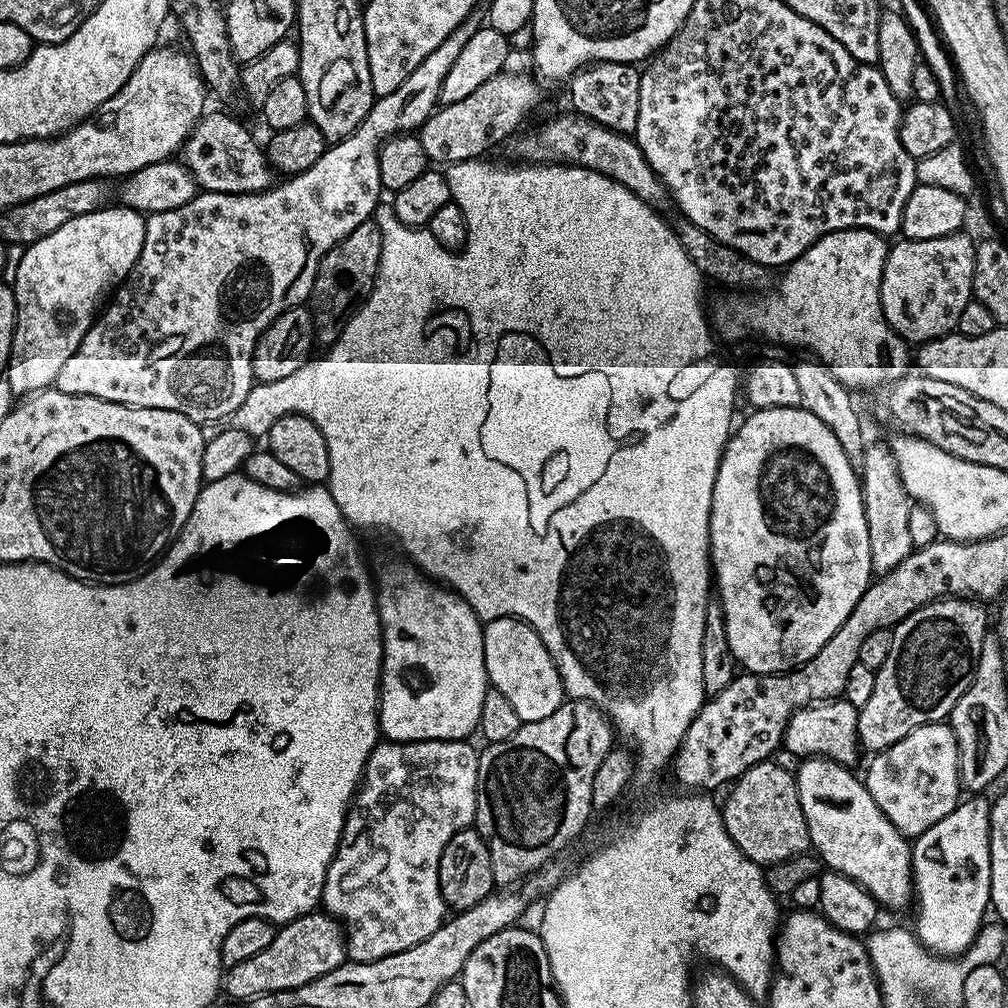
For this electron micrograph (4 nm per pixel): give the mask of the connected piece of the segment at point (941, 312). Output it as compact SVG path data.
M963 230L951 232L940 238L897 240L897 244L893 243L889 247L880 287L882 314L886 322L905 342L913 342L912 340L925 342L951 333L962 315L962 310L966 307L966 302L973 299L972 279L977 242L968 237Z

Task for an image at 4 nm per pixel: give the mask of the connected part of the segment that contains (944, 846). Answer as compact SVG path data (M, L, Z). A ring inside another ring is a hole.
M972 794L912 844L914 896L920 900L914 931L929 952L956 954L976 940L990 908L989 797Z

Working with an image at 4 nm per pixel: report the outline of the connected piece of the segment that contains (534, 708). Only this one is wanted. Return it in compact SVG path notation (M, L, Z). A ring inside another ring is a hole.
M503 616L487 621L484 624L484 653L489 685L506 694L520 721L538 722L538 718L554 714L554 710L564 703L564 683L554 658L550 650L546 650L539 634L525 620Z

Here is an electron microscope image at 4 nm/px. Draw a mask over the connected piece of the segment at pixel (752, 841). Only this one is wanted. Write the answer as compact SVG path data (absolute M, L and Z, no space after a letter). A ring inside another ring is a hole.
M773 762L755 764L747 768L727 792L728 797L722 800L724 825L746 858L761 866L771 866L809 851L812 839L793 773Z

